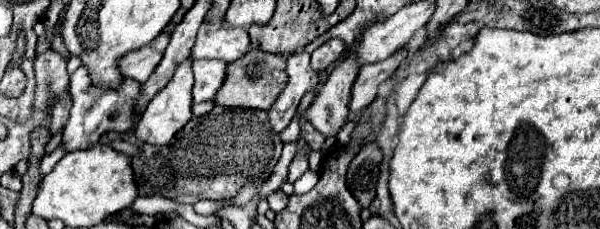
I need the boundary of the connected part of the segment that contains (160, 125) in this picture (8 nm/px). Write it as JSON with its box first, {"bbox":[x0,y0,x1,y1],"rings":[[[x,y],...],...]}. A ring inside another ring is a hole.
{"bbox":[135,56,193,144],"rings":[[[191,56],[185,58],[179,64],[179,68],[175,70],[175,74],[169,80],[169,84],[163,90],[159,90],[159,94],[145,108],[143,118],[139,120],[137,130],[135,130],[135,136],[141,142],[147,142],[147,144],[169,144],[171,138],[175,136],[175,132],[179,132],[183,128],[183,124],[187,124],[187,120],[191,118],[191,102],[193,102],[193,96],[191,96],[191,88],[193,88],[191,62],[193,62]]]}

